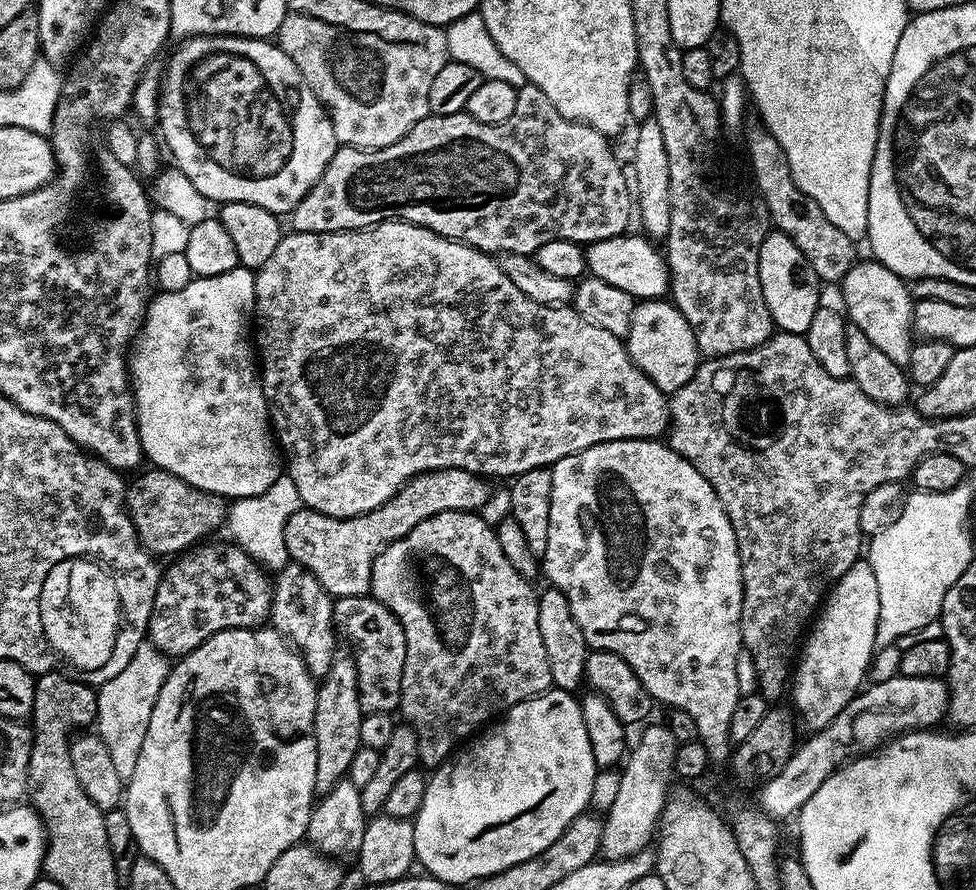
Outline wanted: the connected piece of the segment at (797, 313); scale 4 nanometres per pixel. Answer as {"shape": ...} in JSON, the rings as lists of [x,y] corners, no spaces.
{"shape":[[[772,230],[762,242],[762,250],[758,250],[758,274],[762,282],[762,298],[766,298],[766,306],[772,315],[773,325],[781,332],[804,336],[810,330],[810,321],[822,306],[820,288],[822,281],[816,277],[810,262],[786,238],[786,234]]]}

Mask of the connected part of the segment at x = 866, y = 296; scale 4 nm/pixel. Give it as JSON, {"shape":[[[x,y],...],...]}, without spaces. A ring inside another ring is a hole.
{"shape":[[[875,258],[867,259],[861,259],[853,264],[839,285],[840,292],[844,295],[843,307],[846,309],[847,319],[851,327],[862,330],[862,334],[866,334],[866,338],[870,338],[870,342],[874,342],[874,346],[882,350],[882,354],[887,354],[890,362],[901,366],[907,365],[914,343],[914,297],[903,276],[894,274]]]}

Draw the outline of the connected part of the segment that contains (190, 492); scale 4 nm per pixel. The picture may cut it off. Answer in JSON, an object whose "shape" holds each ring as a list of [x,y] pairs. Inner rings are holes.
{"shape":[[[153,467],[152,472],[141,471],[136,481],[126,488],[126,507],[128,516],[134,522],[142,546],[157,557],[184,554],[211,532],[225,527],[228,518],[229,501],[218,494],[198,490],[182,478]],[[204,536],[204,537],[203,537]],[[176,552],[176,553],[175,553]]]}

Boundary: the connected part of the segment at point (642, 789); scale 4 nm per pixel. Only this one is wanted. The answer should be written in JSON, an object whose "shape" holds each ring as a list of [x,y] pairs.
{"shape":[[[663,723],[651,724],[643,729],[645,732],[641,734],[640,741],[637,744],[635,741],[631,745],[622,764],[614,806],[610,806],[610,810],[603,817],[604,829],[600,843],[600,856],[603,859],[625,860],[638,854],[643,848],[649,847],[657,835],[664,805],[670,799],[668,783],[674,780],[672,767],[676,753],[676,739]]]}

